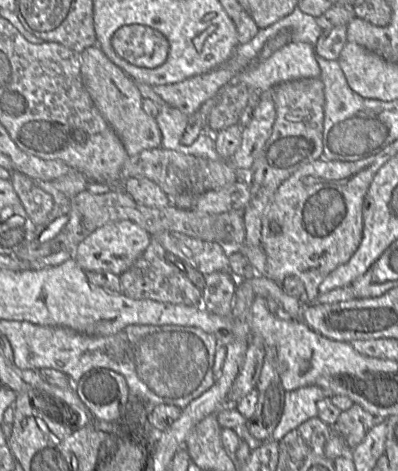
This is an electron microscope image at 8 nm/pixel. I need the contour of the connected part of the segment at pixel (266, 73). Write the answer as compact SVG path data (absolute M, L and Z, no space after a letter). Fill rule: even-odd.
M290 42L267 58L259 58L239 72L235 81L258 92L301 78L319 78L321 73L314 48L304 42Z

